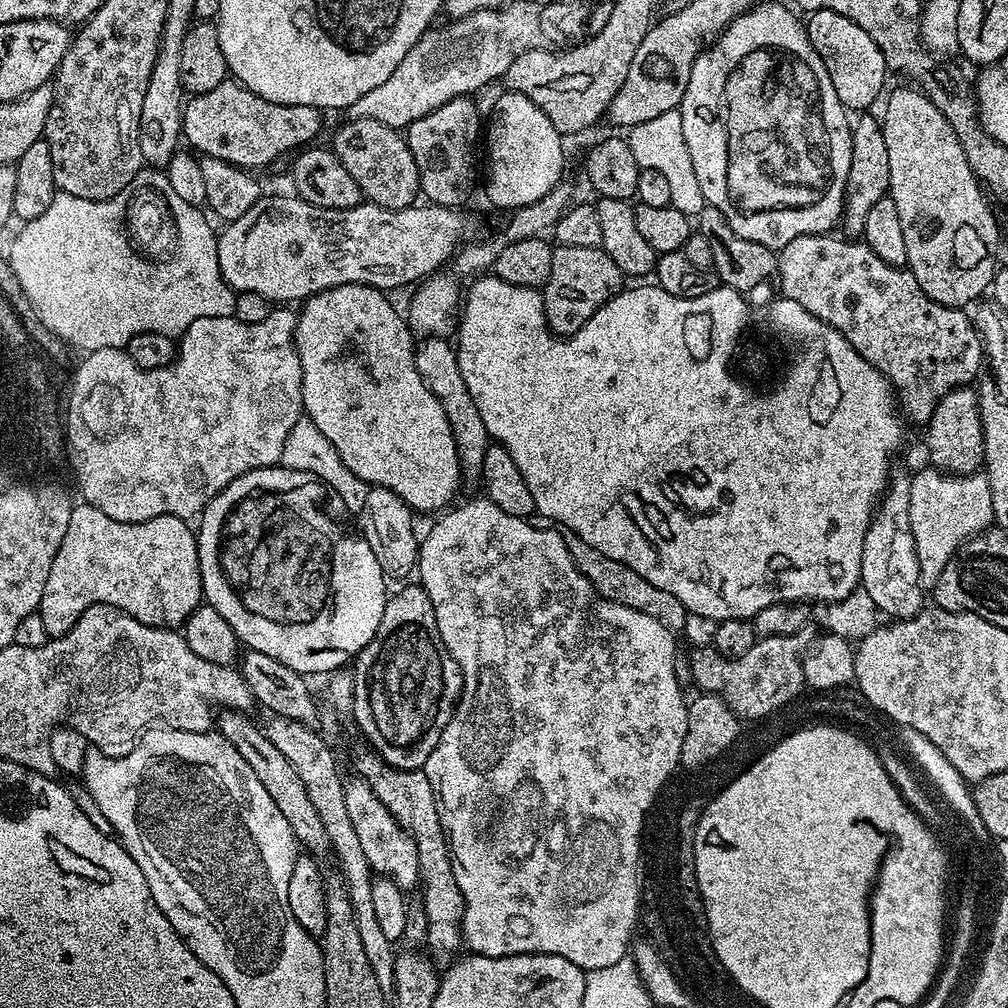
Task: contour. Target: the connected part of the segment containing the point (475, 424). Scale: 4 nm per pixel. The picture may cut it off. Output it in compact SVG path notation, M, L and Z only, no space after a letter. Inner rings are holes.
M439 335L421 339L416 344L416 365L418 374L422 374L422 382L426 382L428 389L438 398L446 410L446 418L450 422L450 430L454 434L454 442L460 459L460 470L465 481L479 481L482 470L484 451L488 449L490 437L466 384L462 382L462 374L458 370L456 349L451 343Z

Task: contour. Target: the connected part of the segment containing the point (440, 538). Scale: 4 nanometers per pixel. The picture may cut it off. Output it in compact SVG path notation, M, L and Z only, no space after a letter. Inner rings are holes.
M487 498L479 499L468 500L465 504L457 503L455 506L449 507L439 517L441 520L425 536L423 533L420 540L420 558L418 561L418 583L420 587L426 590L426 594L430 598L430 606L434 606L434 618L438 622L438 634L442 638L444 648L450 650L454 662L458 662L460 673L464 679L464 685L460 691L460 699L456 701L456 706L452 710L452 717L446 722L446 730L442 730L442 738L438 742L438 746L434 746L430 758L424 763L422 769L426 774L426 778L430 778L430 786L436 795L438 818L442 824L444 838L448 843L448 855L452 860L454 882L460 891L460 897L464 900L464 911L460 914L462 940L467 947L468 944L472 947L469 949L477 956L554 954L574 962L574 965L583 968L585 973L602 970L602 966L614 966L614 962L625 959L629 955L630 945L633 943L632 931L635 930L636 926L638 928L638 917L642 912L640 835L643 837L646 832L644 815L651 808L653 811L658 797L665 791L663 789L664 783L671 778L672 771L678 768L682 752L682 738L686 738L686 718L688 717L689 701L686 699L686 696L684 700L684 692L680 689L683 688L682 682L676 677L678 661L676 661L674 633L671 628L667 628L662 622L658 622L658 618L650 618L650 614L642 614L642 610L630 610L630 606L622 606L618 602L610 602L604 596L599 596L594 590L594 586L586 578L586 574L582 574L582 570L578 570L578 566L574 562L566 542L562 542L562 534L555 527L541 526L535 528L530 526L527 518L511 516L506 514L506 510L498 510L498 506L494 506L494 502L490 502Z

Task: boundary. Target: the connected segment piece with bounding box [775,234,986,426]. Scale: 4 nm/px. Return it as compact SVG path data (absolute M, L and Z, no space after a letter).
M806 234L805 236L794 238L794 242L786 242L786 246L779 249L778 252L775 275L778 277L778 281L780 280L780 284L778 282L779 291L782 293L783 299L798 302L798 306L802 306L802 310L810 310L810 314L814 314L822 322L829 324L834 330L842 333L846 338L846 342L850 342L850 346L854 346L854 350L858 350L858 354L862 358L866 358L866 362L870 362L870 366L877 368L885 376L889 384L892 385L895 395L898 397L899 411L907 419L909 416L914 423L920 424L920 426L927 425L928 419L934 414L934 410L938 410L938 402L942 402L942 398L946 398L946 394L950 394L955 388L963 388L971 385L981 375L981 373L979 374L980 364L982 368L986 360L986 355L984 353L984 345L980 342L980 333L976 330L973 317L963 307L947 308L928 297L919 288L914 274L907 267L895 268L889 264L884 264L882 258L878 258L878 254L874 254L874 250L870 250L868 244L856 238L835 240L834 237L835 235L832 234Z

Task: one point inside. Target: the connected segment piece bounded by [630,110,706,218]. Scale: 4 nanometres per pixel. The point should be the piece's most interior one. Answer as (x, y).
(660, 145)

